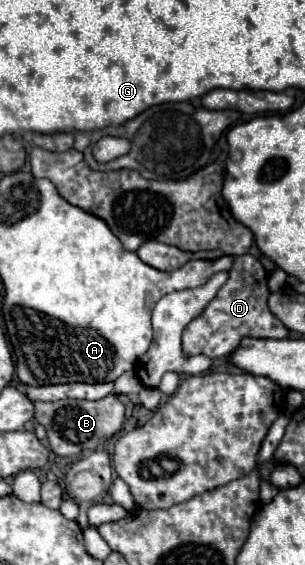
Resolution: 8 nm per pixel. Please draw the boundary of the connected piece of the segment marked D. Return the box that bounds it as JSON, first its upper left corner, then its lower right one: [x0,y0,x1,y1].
[182,254,288,358]

